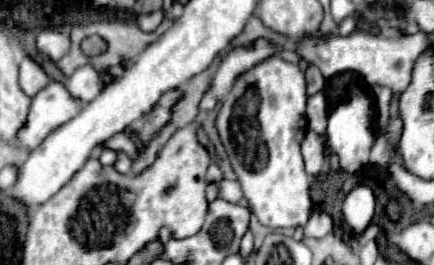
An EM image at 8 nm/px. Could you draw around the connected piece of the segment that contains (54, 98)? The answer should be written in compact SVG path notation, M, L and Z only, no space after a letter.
M50 81L30 105L26 125L18 131L16 141L24 149L36 149L54 129L76 117L80 101L72 99L62 83Z

